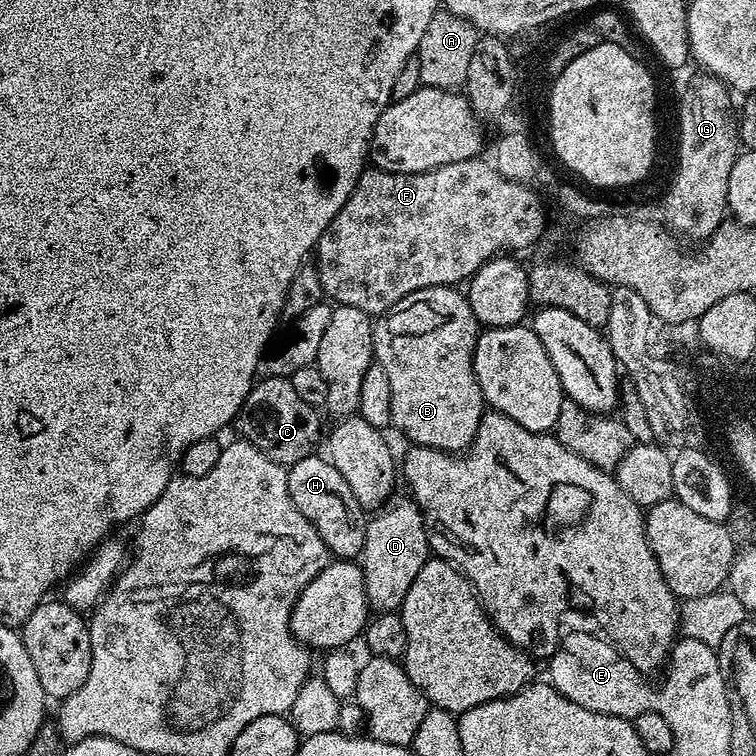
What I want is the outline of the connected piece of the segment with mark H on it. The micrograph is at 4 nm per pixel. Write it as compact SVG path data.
M313 454L294 462L288 468L288 489L294 506L298 506L314 530L318 530L318 538L322 538L329 553L337 560L355 561L366 542L369 517L358 498L354 498L350 486L346 486L346 478L334 470L332 461Z

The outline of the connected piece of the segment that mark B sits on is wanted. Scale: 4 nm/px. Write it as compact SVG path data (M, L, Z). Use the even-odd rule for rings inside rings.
M446 284L414 290L389 312L375 317L372 355L390 382L391 427L412 440L408 442L453 454L471 448L486 411L474 374L477 335L478 325L467 295Z

